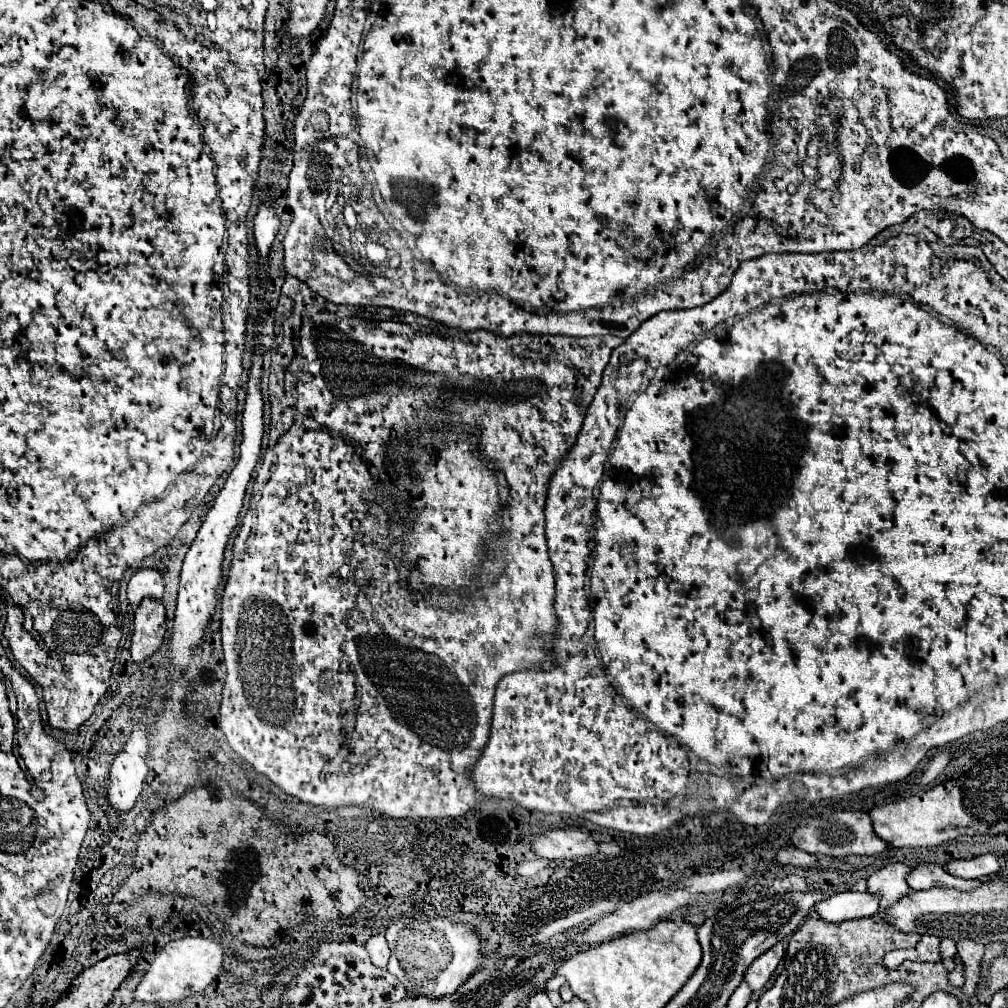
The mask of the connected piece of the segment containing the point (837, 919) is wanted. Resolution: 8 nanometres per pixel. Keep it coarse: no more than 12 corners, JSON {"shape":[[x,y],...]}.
{"shape":[[835,893],[813,907],[825,923],[873,917],[879,895]]}

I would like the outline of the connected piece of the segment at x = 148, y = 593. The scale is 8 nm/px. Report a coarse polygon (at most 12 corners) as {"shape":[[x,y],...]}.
{"shape":[[139,569],[127,585],[127,599],[163,597],[163,577],[157,569]]}

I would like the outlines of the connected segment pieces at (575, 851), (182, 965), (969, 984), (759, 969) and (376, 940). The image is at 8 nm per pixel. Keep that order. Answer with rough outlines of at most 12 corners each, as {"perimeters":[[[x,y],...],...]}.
{"perimeters":[[[579,829],[537,835],[531,849],[545,859],[599,853],[599,843]],[[219,941],[167,943],[135,989],[137,1001],[183,1001],[209,985]],[[957,941],[965,963],[965,995],[975,995],[985,945]],[[781,943],[749,965],[745,983],[753,993],[761,991],[783,959]],[[383,935],[367,941],[365,949],[375,967],[387,967],[391,951]]]}

